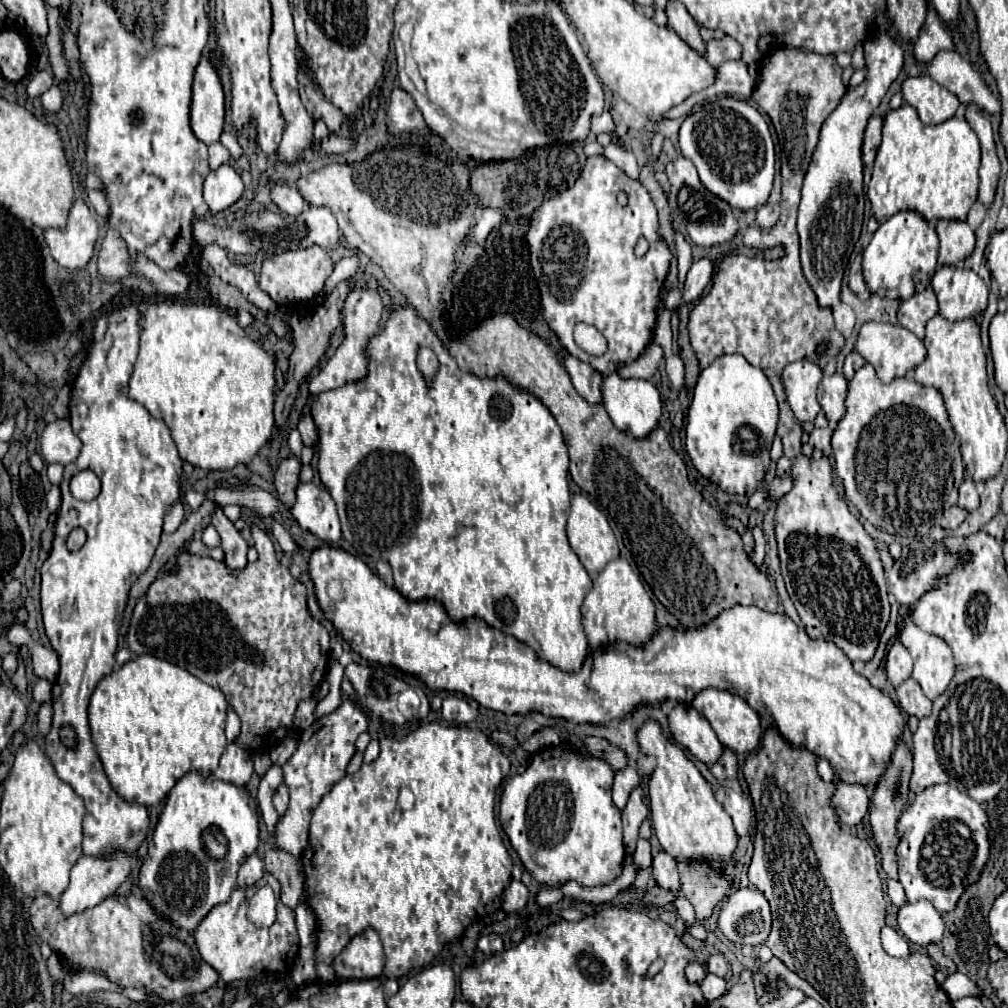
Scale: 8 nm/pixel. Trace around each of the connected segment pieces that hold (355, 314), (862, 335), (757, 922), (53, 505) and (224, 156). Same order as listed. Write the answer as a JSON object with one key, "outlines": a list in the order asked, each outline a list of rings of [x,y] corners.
{"outlines":[[[[358,286],[354,290],[350,290],[346,304],[344,304],[344,328],[346,328],[346,338],[340,344],[340,348],[336,350],[336,354],[328,360],[328,364],[322,368],[322,372],[310,382],[310,394],[318,394],[318,392],[326,392],[332,388],[338,388],[346,382],[354,382],[364,378],[366,374],[366,344],[370,340],[370,336],[374,336],[378,322],[382,318],[382,298],[378,294],[378,290],[366,288],[366,286]]],[[[866,322],[860,328],[856,340],[856,352],[862,354],[866,362],[876,368],[876,374],[882,382],[892,382],[894,378],[906,376],[926,358],[924,342],[918,336],[914,336],[910,330],[898,324],[882,324],[882,322]]],[[[740,888],[722,904],[716,924],[734,944],[762,944],[772,926],[770,906],[756,888]]],[[[52,486],[52,490],[48,492],[46,500],[48,500],[48,510],[50,510],[52,514],[56,514],[56,512],[58,512],[58,506],[62,504],[62,496],[60,496],[60,488],[58,488],[58,486]]],[[[214,142],[214,144],[210,144],[210,148],[208,148],[208,160],[214,162],[214,168],[218,168],[218,166],[222,166],[224,162],[230,160],[230,152],[228,152],[220,142]]]]}

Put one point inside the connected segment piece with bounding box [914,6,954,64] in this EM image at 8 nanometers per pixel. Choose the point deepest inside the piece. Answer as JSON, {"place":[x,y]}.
{"place":[934,37]}

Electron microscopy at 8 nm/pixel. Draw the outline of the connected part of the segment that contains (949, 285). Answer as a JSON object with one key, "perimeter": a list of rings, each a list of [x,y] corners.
{"perimeter":[[[940,266],[932,278],[932,288],[938,298],[940,314],[950,322],[982,314],[988,302],[986,284],[966,268]]]}

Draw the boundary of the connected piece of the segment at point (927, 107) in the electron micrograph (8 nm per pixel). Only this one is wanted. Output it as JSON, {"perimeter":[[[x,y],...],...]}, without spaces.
{"perimeter":[[[930,76],[906,78],[902,84],[902,96],[906,104],[916,108],[924,124],[942,124],[952,118],[960,106],[958,98]]]}

